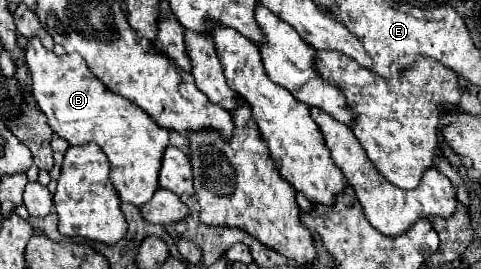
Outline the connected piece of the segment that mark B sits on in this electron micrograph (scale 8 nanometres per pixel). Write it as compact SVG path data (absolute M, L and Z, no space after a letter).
M33 37L27 43L25 57L33 77L33 97L45 113L49 127L69 141L69 145L93 141L103 149L111 163L111 181L123 203L141 207L151 199L159 185L179 197L193 195L191 159L169 144L169 131L159 127L129 99L109 91L89 71L81 55L73 53L57 57L53 51L47 51L37 37Z

